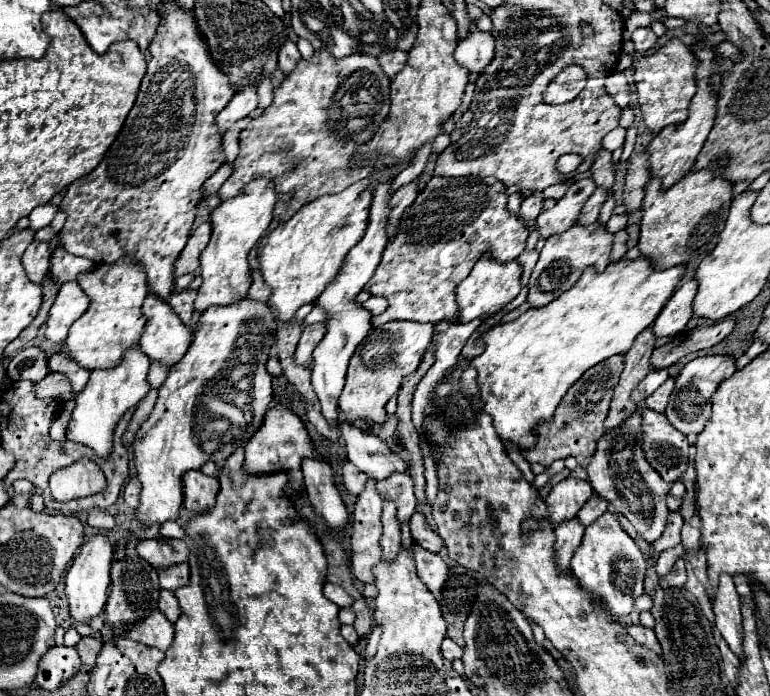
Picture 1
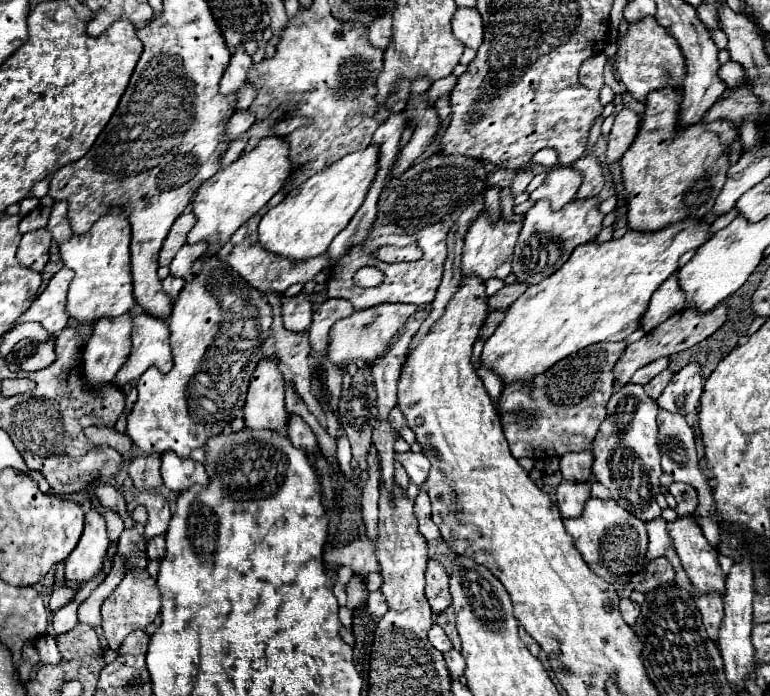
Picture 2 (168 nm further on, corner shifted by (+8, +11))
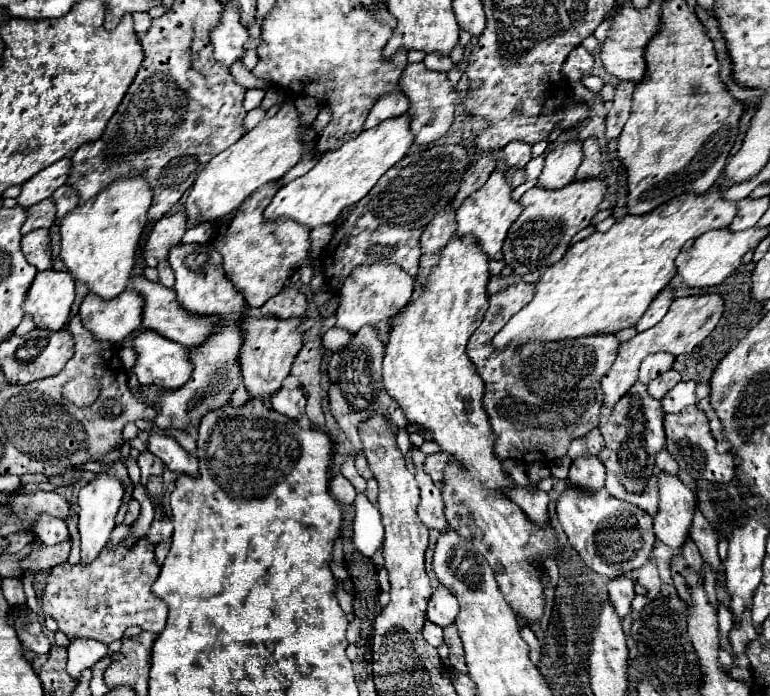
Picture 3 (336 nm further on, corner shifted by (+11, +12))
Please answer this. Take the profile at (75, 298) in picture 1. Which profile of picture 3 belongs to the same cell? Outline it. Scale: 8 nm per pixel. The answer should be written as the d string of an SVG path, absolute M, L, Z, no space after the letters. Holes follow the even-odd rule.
M44 270L38 272L28 292L28 304L24 306L36 326L44 330L62 330L66 328L74 296L76 284L68 272Z

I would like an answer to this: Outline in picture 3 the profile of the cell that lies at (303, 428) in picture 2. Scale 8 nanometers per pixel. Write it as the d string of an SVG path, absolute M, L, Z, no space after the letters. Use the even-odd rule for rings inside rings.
M282 388L282 392L272 396L270 402L272 402L276 412L284 414L290 420L298 420L300 414L306 412L306 396L300 388L294 388L294 390Z

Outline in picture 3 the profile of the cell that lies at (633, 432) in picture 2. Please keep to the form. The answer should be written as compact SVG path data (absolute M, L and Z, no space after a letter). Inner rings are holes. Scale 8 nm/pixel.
M636 382L612 408L608 420L602 418L600 432L604 436L604 448L600 452L600 460L606 472L612 472L620 478L620 484L632 492L642 494L648 486L648 478L654 470L654 458L664 448L664 426L662 426L664 410L660 402L648 396L646 386Z

